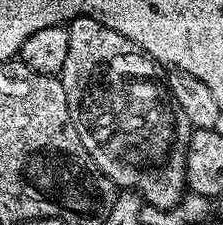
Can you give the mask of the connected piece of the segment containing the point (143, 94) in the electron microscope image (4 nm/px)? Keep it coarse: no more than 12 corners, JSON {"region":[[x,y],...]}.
{"region":[[91,17],[60,80],[76,135],[115,187],[168,209],[190,133],[160,69]]}

